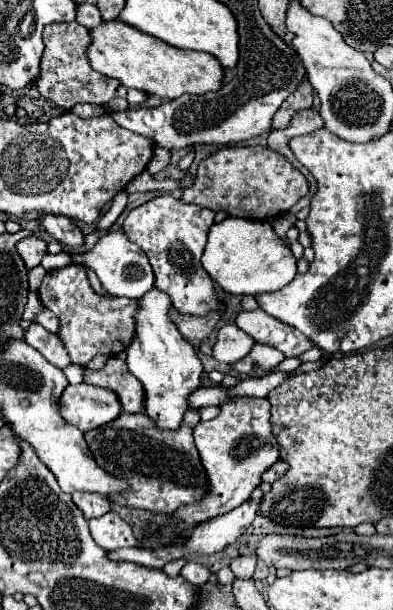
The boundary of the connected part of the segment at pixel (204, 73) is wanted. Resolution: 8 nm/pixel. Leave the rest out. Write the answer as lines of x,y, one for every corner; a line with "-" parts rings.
103,20
89,30
91,44
87,46
87,60
95,72
119,80
127,88
143,90
145,94
161,98
179,98
183,94
205,94
221,86
223,68
217,58
205,52
179,50
123,24
121,20

